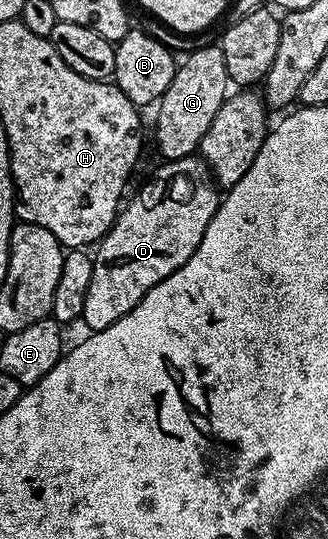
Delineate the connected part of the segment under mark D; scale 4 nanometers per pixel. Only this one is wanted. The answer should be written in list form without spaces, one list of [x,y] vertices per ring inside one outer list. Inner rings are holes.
[[[185,156],[183,160],[171,160],[161,166],[163,174],[174,176],[174,181],[167,188],[150,184],[135,200],[127,199],[110,231],[102,237],[93,253],[92,282],[88,282],[88,294],[84,297],[84,310],[80,317],[81,323],[86,323],[90,332],[104,330],[112,326],[112,322],[124,318],[124,314],[128,314],[128,310],[132,310],[136,302],[140,302],[140,298],[144,298],[144,294],[152,290],[152,286],[164,282],[168,274],[180,270],[180,266],[184,266],[184,262],[192,258],[196,246],[200,246],[204,230],[208,230],[208,222],[216,214],[220,203],[220,189],[210,175],[210,168],[205,160]]]

